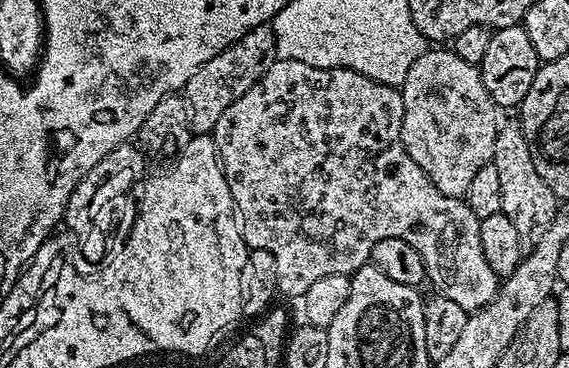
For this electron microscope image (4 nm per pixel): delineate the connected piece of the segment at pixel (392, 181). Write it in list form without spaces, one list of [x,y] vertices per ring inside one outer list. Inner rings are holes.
[[[291,59],[274,60],[273,65],[264,73],[264,77],[244,97],[232,101],[228,109],[216,121],[212,138],[218,150],[218,159],[222,163],[222,172],[228,181],[228,189],[232,193],[232,201],[236,208],[236,214],[240,220],[242,236],[247,248],[264,249],[272,253],[272,261],[276,261],[276,285],[279,296],[287,295],[288,298],[297,300],[308,293],[309,287],[320,277],[332,277],[333,275],[353,275],[354,272],[370,263],[372,245],[376,241],[384,241],[384,237],[396,237],[400,241],[408,241],[416,253],[424,261],[426,278],[429,286],[434,286],[435,292],[448,297],[448,301],[456,301],[460,309],[473,313],[488,305],[496,297],[500,276],[488,265],[488,259],[484,257],[484,245],[480,245],[480,225],[482,221],[468,209],[465,198],[456,195],[445,195],[432,185],[432,181],[408,157],[408,149],[404,149],[402,140],[402,118],[404,117],[404,101],[399,88],[389,87],[380,81],[372,81],[360,73],[356,73],[347,67],[313,67],[304,65],[304,61],[292,61]]]

